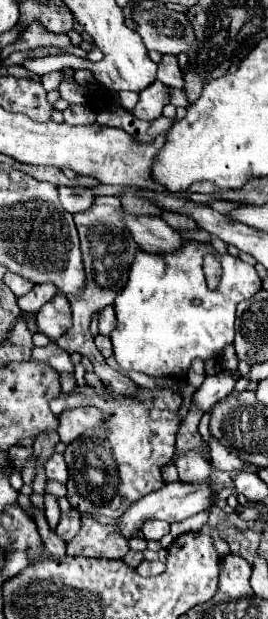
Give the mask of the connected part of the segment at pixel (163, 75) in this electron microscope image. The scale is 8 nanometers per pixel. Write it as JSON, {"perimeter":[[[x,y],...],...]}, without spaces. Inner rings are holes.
{"perimeter":[[[164,57],[158,63],[158,79],[162,83],[166,83],[168,87],[176,87],[176,89],[184,89],[184,77],[182,71],[178,67],[176,57]]]}

